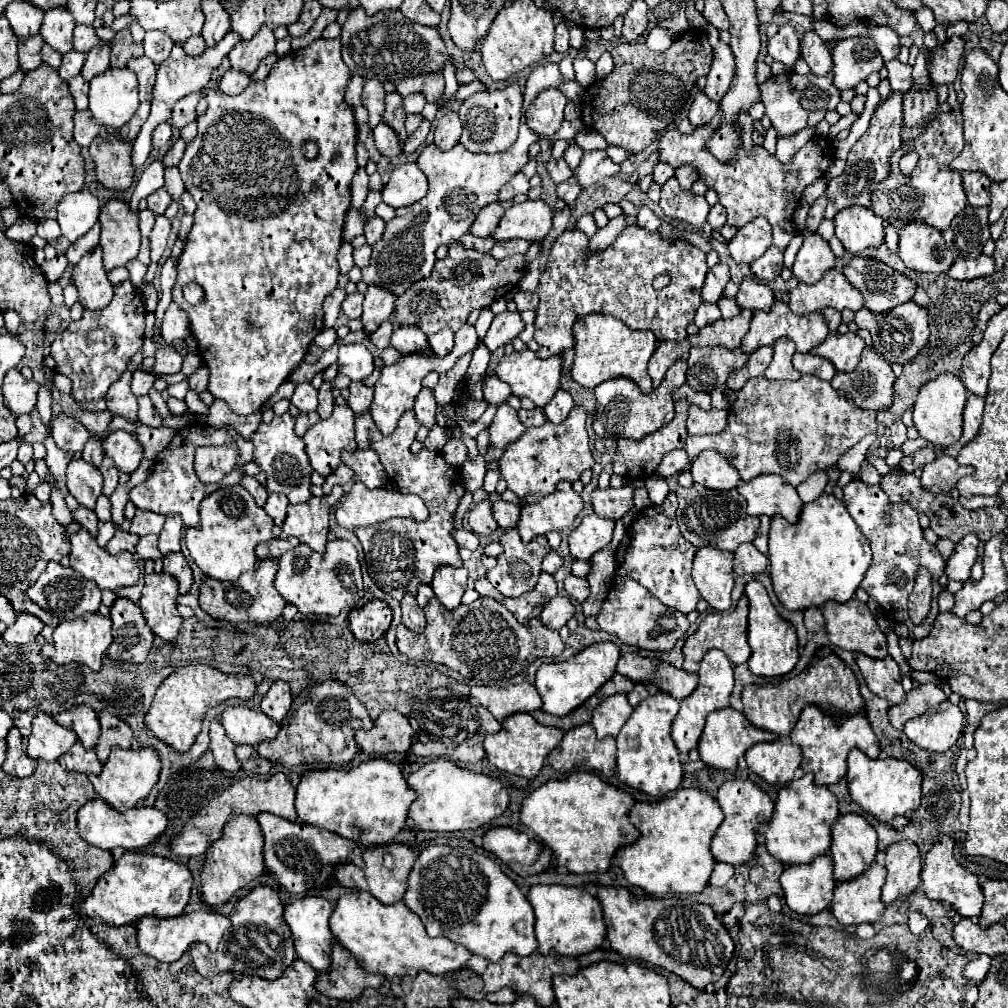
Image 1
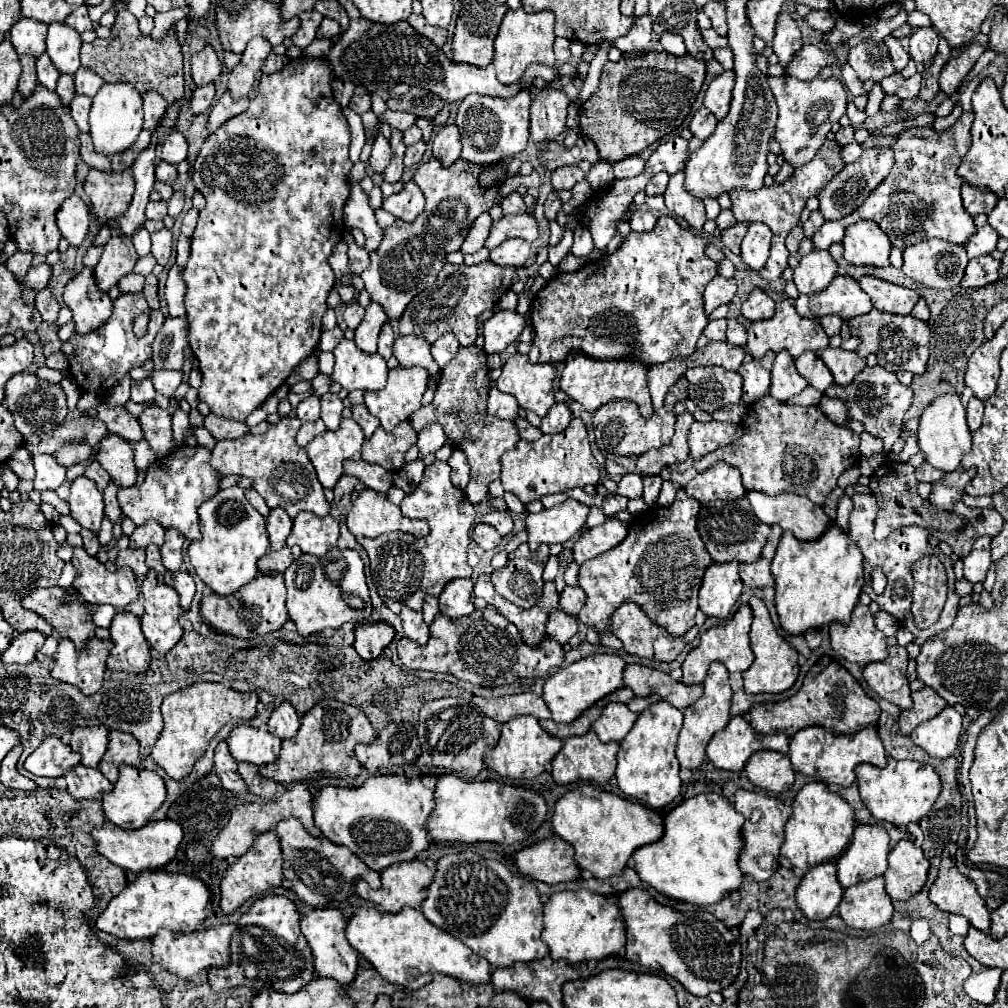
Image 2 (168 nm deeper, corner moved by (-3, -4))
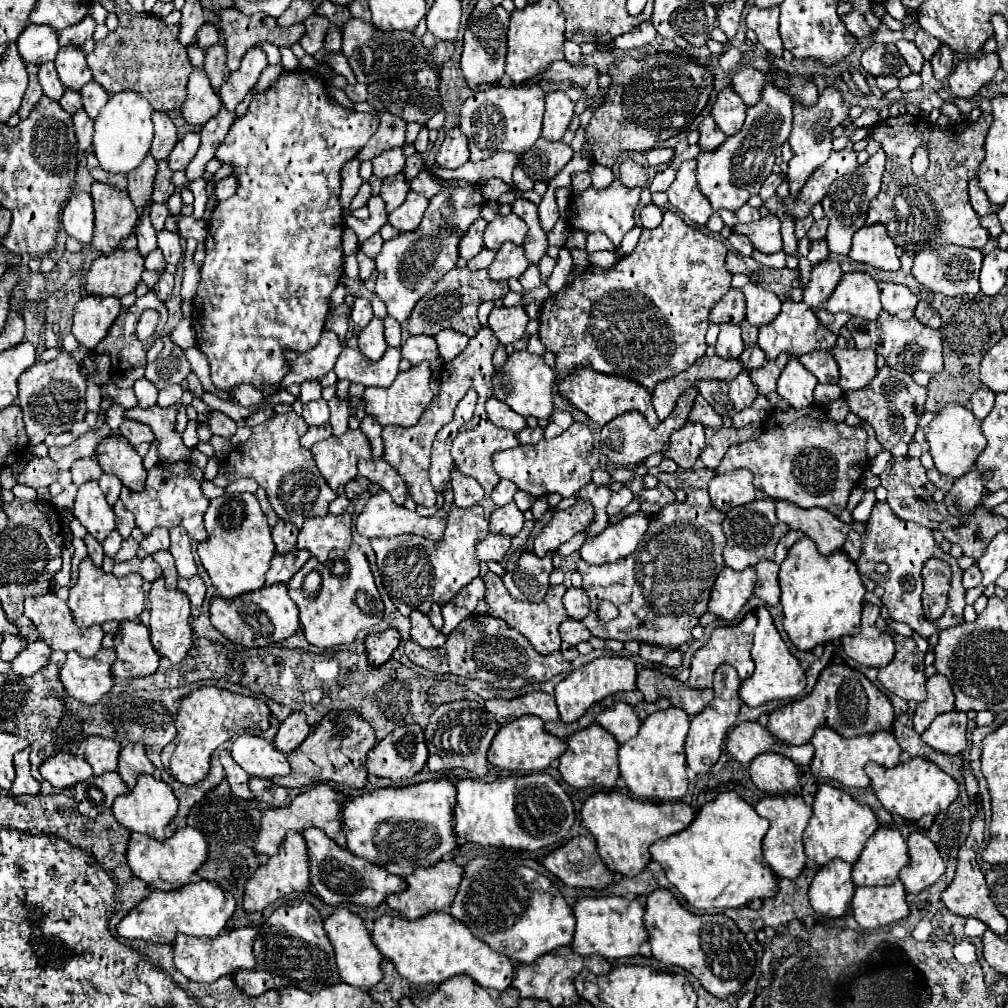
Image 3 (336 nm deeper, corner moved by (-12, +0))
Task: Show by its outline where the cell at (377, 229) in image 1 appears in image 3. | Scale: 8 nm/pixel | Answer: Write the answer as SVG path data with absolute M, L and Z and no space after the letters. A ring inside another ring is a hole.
M374 234L372 238L368 238L362 244L362 252L366 252L366 256L370 256L370 258L376 258L380 254L380 250L382 250L382 244L384 244L382 236L380 234Z

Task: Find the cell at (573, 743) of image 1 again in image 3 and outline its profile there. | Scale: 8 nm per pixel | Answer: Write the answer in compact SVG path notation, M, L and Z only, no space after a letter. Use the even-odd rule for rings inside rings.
M590 724L582 732L574 732L566 738L566 752L560 756L560 774L572 788L602 786L614 788L618 780L618 742L600 724Z

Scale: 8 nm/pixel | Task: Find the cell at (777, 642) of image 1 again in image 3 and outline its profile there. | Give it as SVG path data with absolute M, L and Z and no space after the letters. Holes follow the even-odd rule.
M760 606L756 610L756 618L758 618L758 626L754 630L754 646L752 646L752 660L756 664L756 670L740 686L742 702L748 706L762 706L770 700L800 696L806 688L806 674L800 668L800 662L790 654L788 646L782 642L776 626L772 622L772 616L764 606Z

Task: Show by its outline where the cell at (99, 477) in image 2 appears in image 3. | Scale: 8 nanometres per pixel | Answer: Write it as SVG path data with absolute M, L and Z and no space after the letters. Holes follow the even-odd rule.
M102 474L100 480L98 480L98 484L100 484L100 488L102 488L102 492L104 492L106 500L108 500L108 504L114 506L114 502L118 500L118 494L122 490L122 482L114 474Z

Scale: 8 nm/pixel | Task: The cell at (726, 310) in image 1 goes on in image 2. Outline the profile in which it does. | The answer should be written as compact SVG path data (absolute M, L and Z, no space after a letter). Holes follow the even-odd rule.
M729 318L729 324L727 324L727 340L733 342L733 344L741 344L745 346L747 342L747 332L741 324L739 318Z

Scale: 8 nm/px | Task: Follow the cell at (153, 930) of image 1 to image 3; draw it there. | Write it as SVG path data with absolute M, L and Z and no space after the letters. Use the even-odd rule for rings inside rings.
M254 928L224 930L220 936L216 936L212 940L196 940L192 936L176 936L174 964L186 978L190 978L194 982L212 984L220 976L228 976L238 970L254 970L256 968L256 958L252 952L256 938L258 938L258 930L254 930Z

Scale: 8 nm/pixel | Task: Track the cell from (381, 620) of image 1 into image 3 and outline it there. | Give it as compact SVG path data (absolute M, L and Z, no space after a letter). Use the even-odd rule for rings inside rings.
M384 630L380 634L368 634L364 646L366 646L366 656L368 656L368 664L372 664L372 668L382 666L392 652L398 648L400 644L400 634L398 630Z

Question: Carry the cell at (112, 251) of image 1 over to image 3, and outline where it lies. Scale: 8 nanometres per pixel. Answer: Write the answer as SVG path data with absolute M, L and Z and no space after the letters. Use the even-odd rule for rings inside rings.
M116 250L92 262L86 276L86 294L96 298L122 298L134 292L144 270L144 258L138 250Z

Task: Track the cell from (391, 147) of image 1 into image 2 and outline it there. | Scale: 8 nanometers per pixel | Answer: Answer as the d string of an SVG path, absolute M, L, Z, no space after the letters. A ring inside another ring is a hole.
M379 134L379 136L375 138L369 164L371 164L371 168L373 168L375 172L383 172L383 170L387 168L389 160L391 160L391 146L389 146L389 140L387 140L383 134Z

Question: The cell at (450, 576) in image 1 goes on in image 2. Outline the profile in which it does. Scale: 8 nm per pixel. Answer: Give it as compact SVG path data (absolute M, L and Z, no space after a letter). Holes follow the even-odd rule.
M469 578L451 580L447 588L439 594L439 610L451 618L461 618L471 614L473 608L473 582Z

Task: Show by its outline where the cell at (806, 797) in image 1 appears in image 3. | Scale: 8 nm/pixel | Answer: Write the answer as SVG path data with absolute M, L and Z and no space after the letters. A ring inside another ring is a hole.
M822 784L814 796L814 814L804 832L804 848L806 856L818 868L830 862L832 858L842 858L854 864L866 844L866 840L878 830L878 820L868 806L858 804L850 794L838 790L830 784Z

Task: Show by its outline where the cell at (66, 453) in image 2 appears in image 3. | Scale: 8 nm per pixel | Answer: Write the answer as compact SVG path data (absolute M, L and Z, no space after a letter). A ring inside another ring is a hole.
M84 458L84 460L76 460L72 464L72 482L76 486L84 484L84 482L90 482L90 480L98 480L102 476L102 470L100 466L96 464L96 458Z

